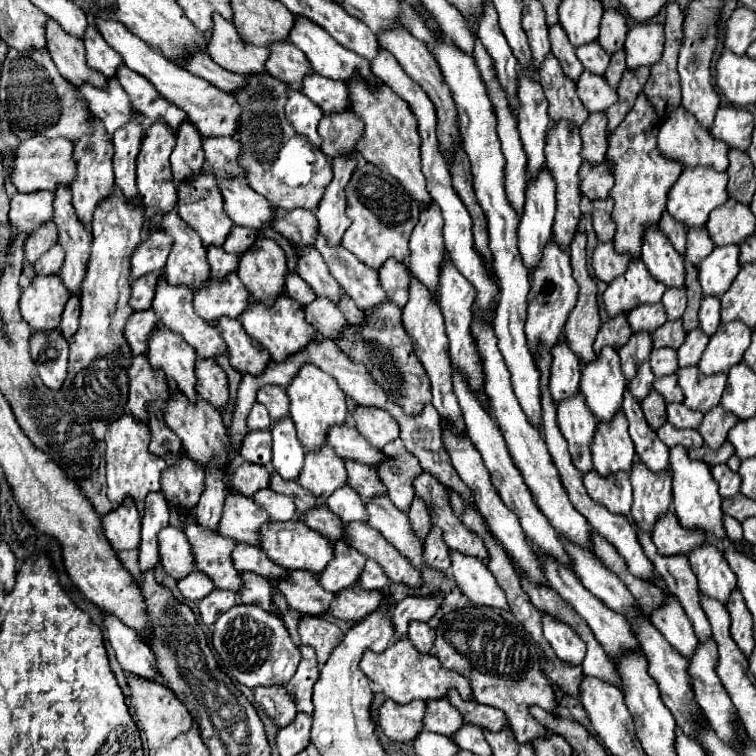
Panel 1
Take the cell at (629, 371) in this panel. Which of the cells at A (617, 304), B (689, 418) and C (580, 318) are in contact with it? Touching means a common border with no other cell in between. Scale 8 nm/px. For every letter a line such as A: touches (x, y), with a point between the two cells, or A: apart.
A: apart
B: apart
C: apart

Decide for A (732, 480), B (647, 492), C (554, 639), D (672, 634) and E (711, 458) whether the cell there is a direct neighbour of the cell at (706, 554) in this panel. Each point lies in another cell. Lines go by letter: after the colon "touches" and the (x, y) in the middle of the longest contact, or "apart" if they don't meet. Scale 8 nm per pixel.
A: apart
B: apart
C: apart
D: apart
E: apart

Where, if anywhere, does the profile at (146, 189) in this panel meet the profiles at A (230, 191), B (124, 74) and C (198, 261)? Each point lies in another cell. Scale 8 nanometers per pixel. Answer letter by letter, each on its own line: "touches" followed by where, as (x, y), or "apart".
A: apart
B: touches (166, 123)
C: touches (162, 213)

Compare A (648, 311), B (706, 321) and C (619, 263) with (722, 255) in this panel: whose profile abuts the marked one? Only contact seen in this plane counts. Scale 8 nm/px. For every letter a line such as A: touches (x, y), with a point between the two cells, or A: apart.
A: apart
B: touches (710, 296)
C: apart

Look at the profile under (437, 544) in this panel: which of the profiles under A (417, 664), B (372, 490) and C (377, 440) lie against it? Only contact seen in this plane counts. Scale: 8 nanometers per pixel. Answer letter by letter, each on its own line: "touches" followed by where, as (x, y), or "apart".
A: apart
B: apart
C: apart

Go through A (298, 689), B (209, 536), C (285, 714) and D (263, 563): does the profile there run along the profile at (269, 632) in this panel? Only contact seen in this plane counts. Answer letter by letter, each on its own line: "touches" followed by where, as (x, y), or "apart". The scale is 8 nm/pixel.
A: touches (298, 665)
B: touches (226, 589)
C: touches (269, 685)
D: apart

